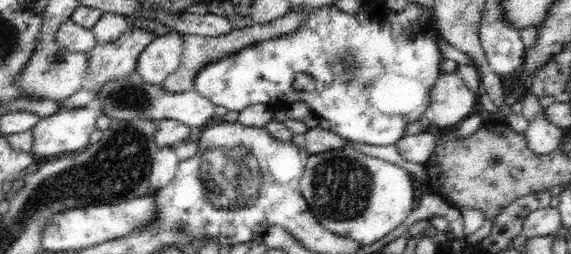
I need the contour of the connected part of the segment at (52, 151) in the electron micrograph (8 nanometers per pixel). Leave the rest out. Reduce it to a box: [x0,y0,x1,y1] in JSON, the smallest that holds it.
[31,106,102,158]

